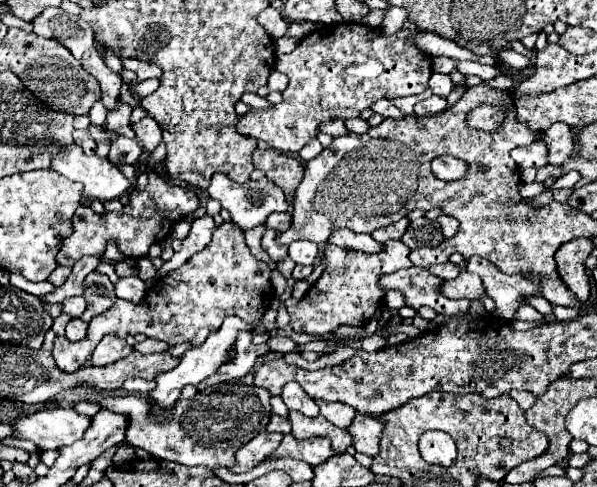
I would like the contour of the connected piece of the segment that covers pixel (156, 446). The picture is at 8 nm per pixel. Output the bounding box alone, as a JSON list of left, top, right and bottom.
[96,367,272,469]

